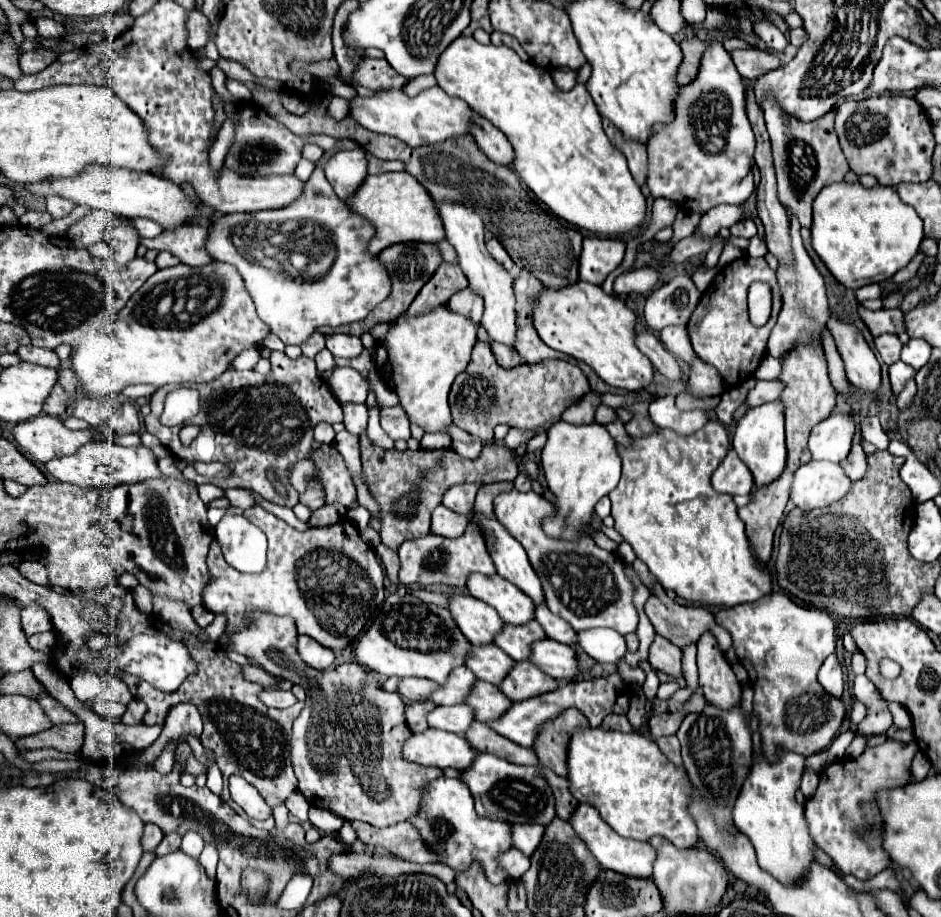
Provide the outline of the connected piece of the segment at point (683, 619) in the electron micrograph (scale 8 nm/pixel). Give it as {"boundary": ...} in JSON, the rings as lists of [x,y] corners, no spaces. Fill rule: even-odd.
{"boundary":[[[655,584],[655,590],[653,590],[651,598],[647,600],[645,612],[647,612],[649,620],[651,620],[651,624],[655,626],[657,634],[661,634],[663,638],[671,640],[671,642],[673,642],[675,646],[679,646],[679,648],[685,648],[685,646],[689,646],[689,644],[697,644],[697,640],[699,640],[705,632],[711,632],[711,634],[715,636],[715,640],[717,640],[721,652],[727,652],[727,650],[731,648],[731,636],[729,636],[729,632],[723,630],[723,628],[715,622],[713,614],[711,614],[707,608],[681,606],[681,604],[677,604],[675,600],[667,598],[665,590],[663,590],[659,584]]]}

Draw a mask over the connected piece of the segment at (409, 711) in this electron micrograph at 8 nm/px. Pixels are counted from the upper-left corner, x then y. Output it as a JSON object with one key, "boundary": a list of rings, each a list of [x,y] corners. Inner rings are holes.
{"boundary":[[[429,700],[427,702],[407,704],[405,718],[407,718],[407,724],[409,724],[409,728],[413,732],[425,732],[429,728],[429,724],[427,724],[427,712],[431,712],[431,708],[435,708],[435,704],[431,704]]]}

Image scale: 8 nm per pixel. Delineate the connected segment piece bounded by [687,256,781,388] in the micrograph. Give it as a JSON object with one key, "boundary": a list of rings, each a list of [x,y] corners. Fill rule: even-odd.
{"boundary":[[[741,256],[739,260],[727,264],[717,274],[713,284],[703,292],[687,324],[687,330],[689,330],[689,338],[691,338],[695,354],[703,358],[703,362],[715,366],[715,370],[723,378],[725,388],[735,388],[737,384],[745,382],[747,378],[755,374],[759,362],[767,354],[767,340],[777,322],[779,310],[781,310],[779,284],[775,280],[775,272],[767,266],[763,258]],[[757,280],[767,282],[773,292],[773,312],[771,312],[769,322],[763,328],[755,328],[747,316],[747,292],[749,292],[749,286]]]}

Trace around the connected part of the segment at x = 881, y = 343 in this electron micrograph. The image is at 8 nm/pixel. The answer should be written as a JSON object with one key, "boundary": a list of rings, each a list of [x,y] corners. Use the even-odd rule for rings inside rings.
{"boundary":[[[883,334],[879,338],[875,338],[875,346],[883,358],[885,364],[895,364],[899,360],[899,352],[901,352],[901,342],[895,334]]]}

